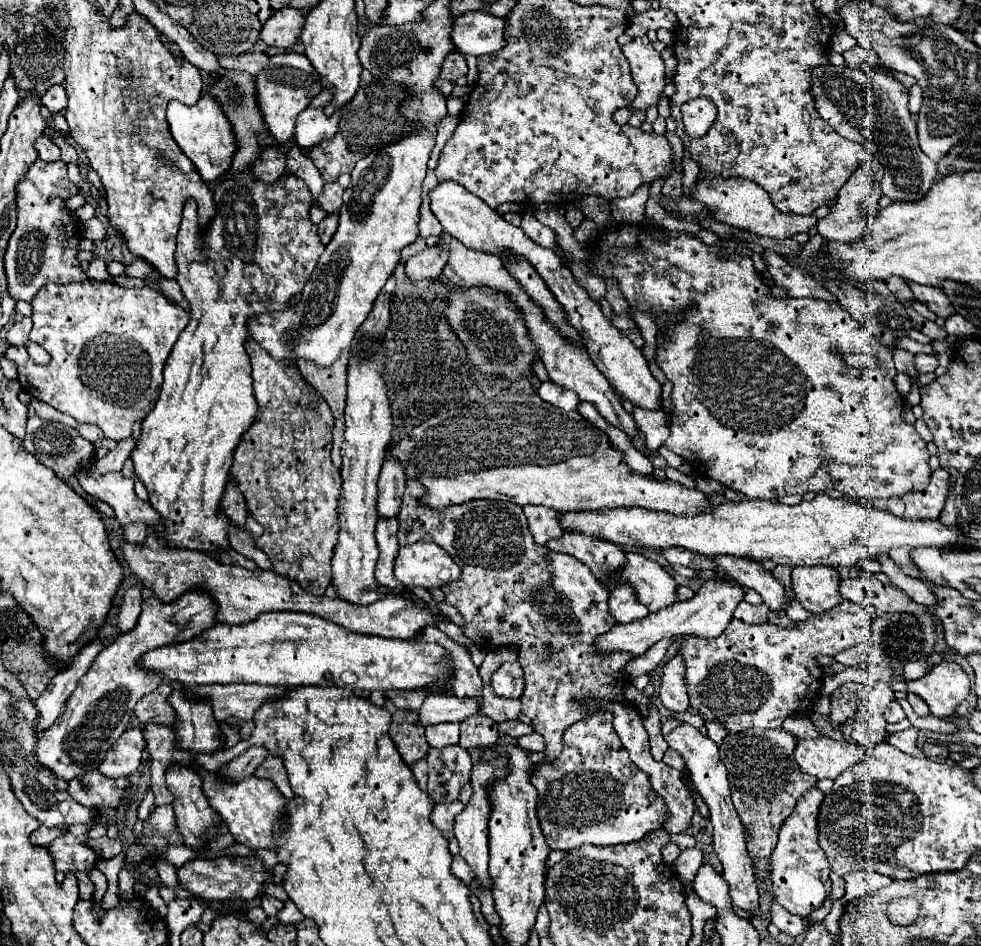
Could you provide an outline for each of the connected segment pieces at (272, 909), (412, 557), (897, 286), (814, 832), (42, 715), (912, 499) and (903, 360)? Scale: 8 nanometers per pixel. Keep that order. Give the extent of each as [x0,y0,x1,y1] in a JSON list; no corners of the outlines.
[[262,895,284,915],[394,541,460,589],[887,276,914,305],[772,787,830,917],[34,639,104,733],[904,469,948,519],[894,349,918,383]]

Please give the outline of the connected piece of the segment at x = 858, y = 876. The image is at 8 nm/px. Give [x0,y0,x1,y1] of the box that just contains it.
[844,871,890,901]

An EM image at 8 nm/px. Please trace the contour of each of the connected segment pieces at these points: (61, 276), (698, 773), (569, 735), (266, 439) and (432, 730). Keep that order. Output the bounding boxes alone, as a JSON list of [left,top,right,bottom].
[[4,161,86,301],[664,723,758,915],[530,713,664,851],[228,339,340,597],[426,723,460,749]]

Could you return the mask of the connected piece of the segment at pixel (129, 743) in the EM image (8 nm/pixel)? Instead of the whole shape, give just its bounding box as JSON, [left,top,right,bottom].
[100,727,146,779]

